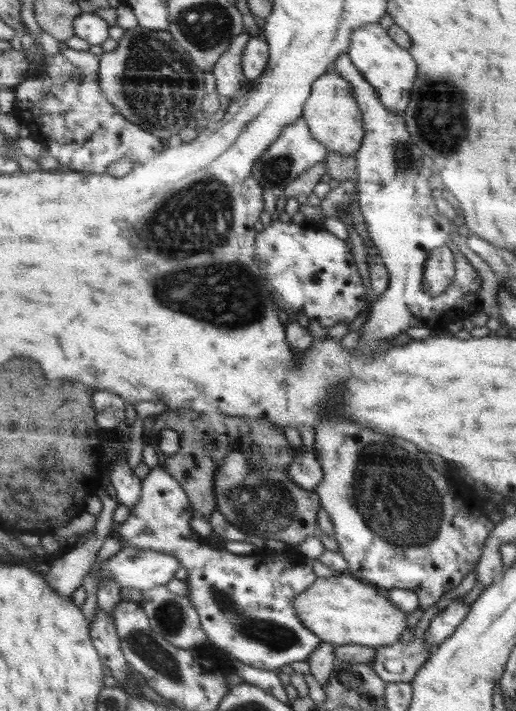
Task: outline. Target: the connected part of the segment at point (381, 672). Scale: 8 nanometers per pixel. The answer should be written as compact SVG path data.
M437 604L420 610L413 621L420 624L414 632L414 639L408 643L396 641L392 645L378 646L368 666L386 683L410 682L422 664L434 654L434 648L425 644L425 632L430 621L440 612Z

